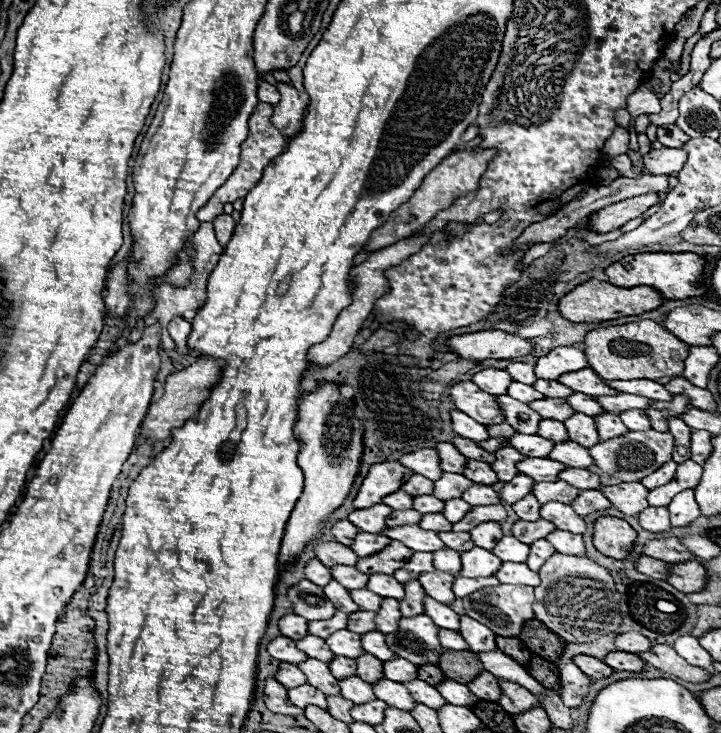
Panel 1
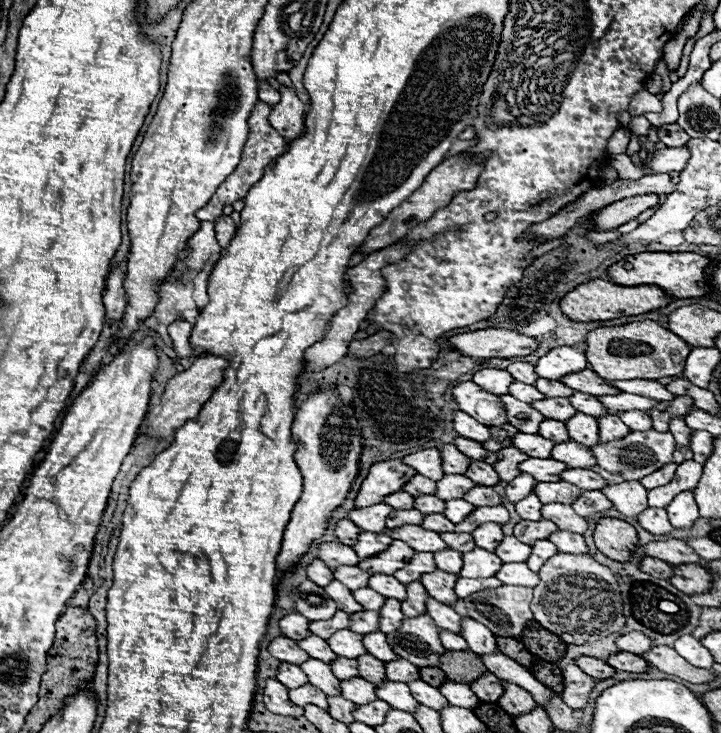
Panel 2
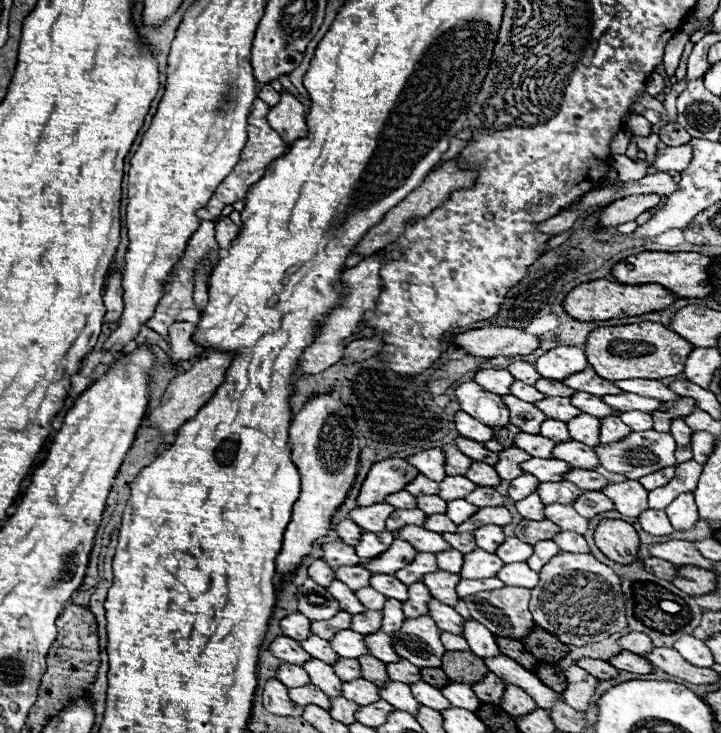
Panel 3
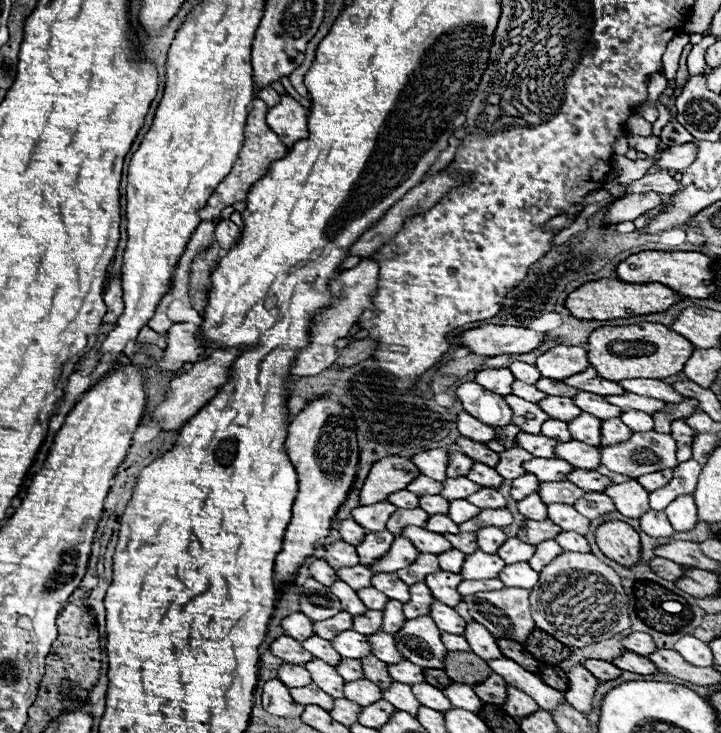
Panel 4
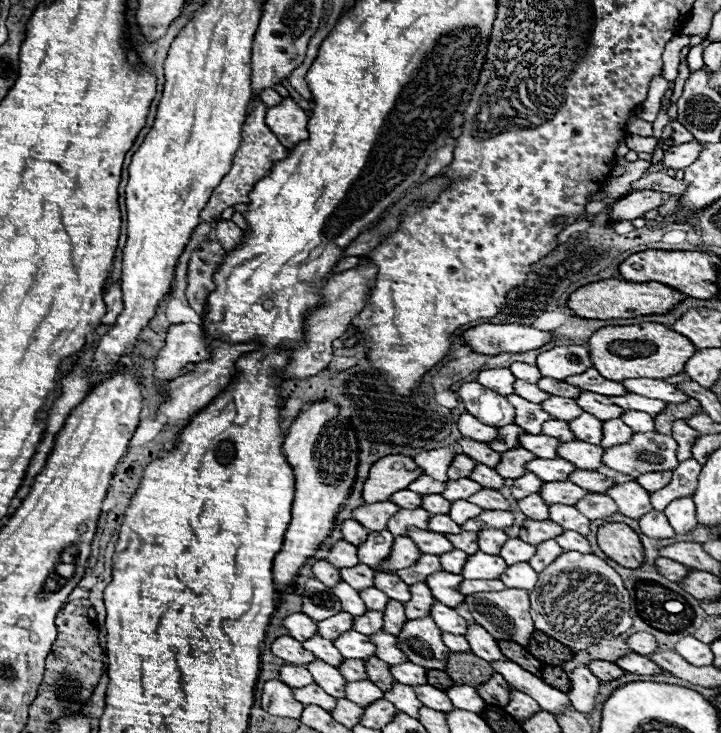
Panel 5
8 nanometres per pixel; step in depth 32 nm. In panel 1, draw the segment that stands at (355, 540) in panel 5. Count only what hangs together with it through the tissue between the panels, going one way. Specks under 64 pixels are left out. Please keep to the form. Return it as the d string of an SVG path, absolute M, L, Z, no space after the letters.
M340 520L332 526L332 534L334 534L336 542L340 542L344 546L350 546L352 538L356 536L356 526L352 526L352 522L348 522L348 520Z

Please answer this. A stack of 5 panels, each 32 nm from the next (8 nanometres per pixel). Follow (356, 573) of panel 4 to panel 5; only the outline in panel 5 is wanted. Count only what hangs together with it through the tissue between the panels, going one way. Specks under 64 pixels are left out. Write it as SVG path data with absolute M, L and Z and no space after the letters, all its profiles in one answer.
M356 564L352 568L342 568L340 576L344 582L348 582L354 590L364 590L372 586L372 578L374 578L374 570L370 566L364 564Z

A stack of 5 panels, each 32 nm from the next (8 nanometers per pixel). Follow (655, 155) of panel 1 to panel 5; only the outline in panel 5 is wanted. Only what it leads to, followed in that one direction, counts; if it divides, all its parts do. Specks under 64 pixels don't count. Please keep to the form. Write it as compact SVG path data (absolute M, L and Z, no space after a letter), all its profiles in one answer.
M686 142L684 146L672 146L664 152L660 164L668 170L684 170L688 168L694 160L696 160L696 154L700 154L700 142Z

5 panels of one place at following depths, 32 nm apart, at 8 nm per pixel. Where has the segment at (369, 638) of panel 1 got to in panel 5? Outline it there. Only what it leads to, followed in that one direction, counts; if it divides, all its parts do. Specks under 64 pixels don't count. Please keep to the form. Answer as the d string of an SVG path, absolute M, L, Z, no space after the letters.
M378 632L374 636L370 636L372 644L376 646L376 656L380 660L384 660L390 666L396 666L396 662L406 662L408 658L404 658L404 654L398 650L398 642L392 634L386 632Z

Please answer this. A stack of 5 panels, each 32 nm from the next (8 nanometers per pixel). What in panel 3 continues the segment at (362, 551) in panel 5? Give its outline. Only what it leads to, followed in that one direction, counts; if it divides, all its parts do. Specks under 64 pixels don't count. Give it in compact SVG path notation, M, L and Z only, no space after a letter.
M390 532L380 534L362 534L360 542L354 546L356 554L360 556L360 562L368 562L370 558L376 558L376 554L382 554L392 544Z

